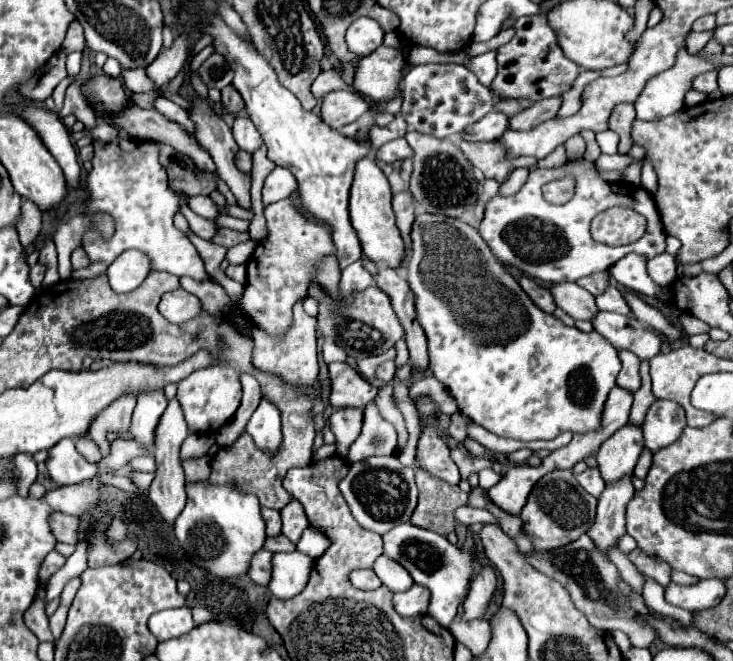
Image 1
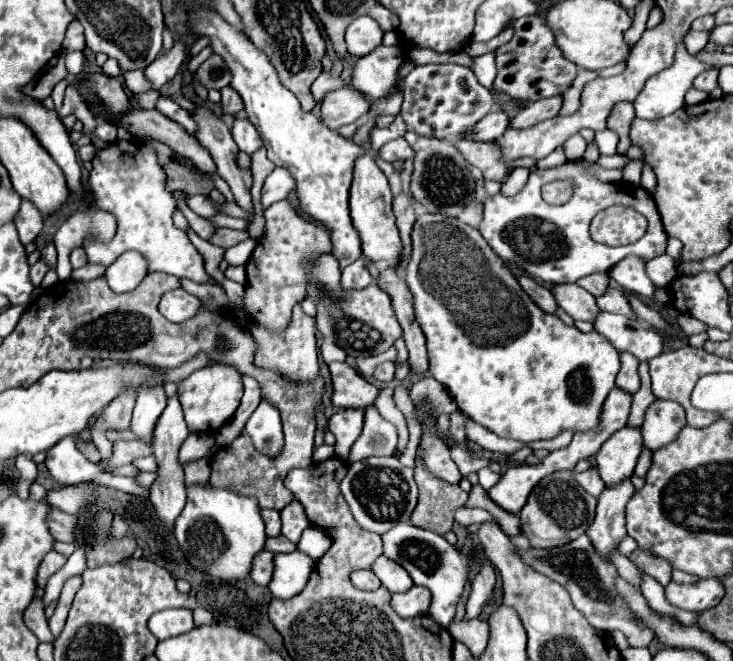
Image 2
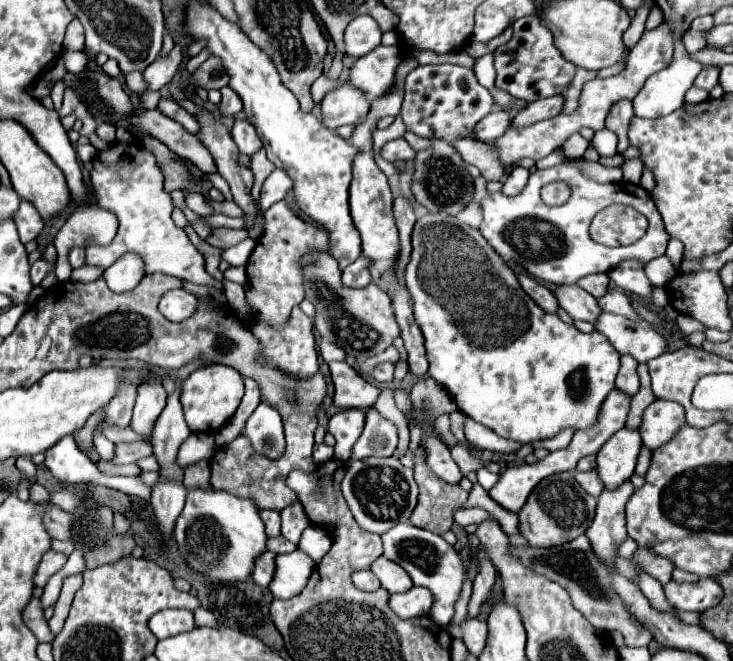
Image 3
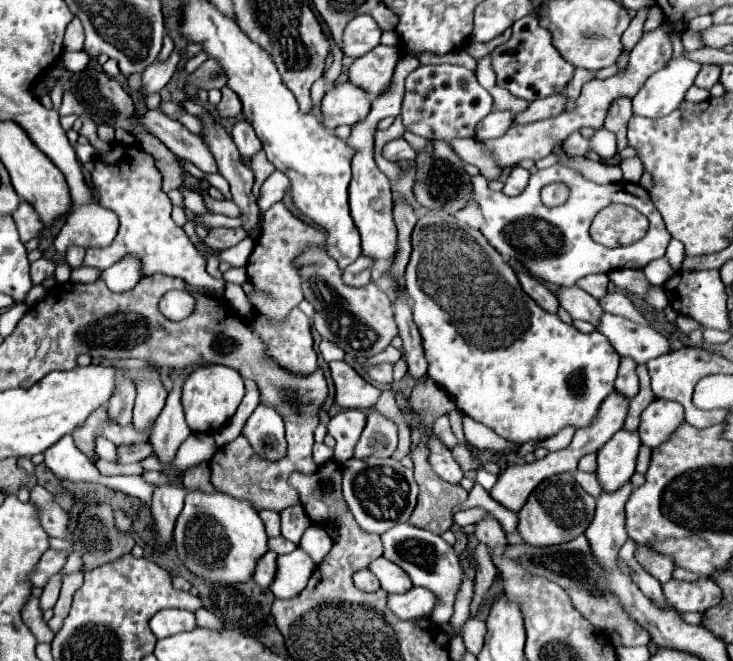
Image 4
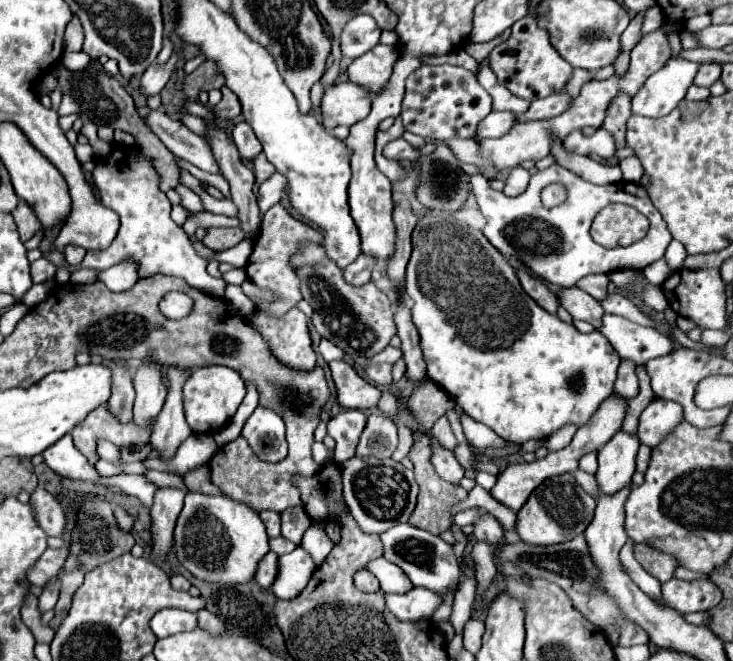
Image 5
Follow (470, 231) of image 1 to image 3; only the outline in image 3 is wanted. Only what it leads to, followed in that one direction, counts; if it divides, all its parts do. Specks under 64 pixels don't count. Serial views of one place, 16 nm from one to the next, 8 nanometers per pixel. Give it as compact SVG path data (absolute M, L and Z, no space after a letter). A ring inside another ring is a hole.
M430 212L418 218L414 232L412 232L412 256L410 262L406 266L406 288L410 292L412 298L412 308L414 308L414 320L422 330L424 336L424 348L426 348L426 356L428 356L428 374L442 384L448 394L454 398L454 402L458 404L458 410L464 412L466 416L470 416L472 420L488 426L490 430L494 430L498 436L520 436L520 438L508 438L508 440L518 440L518 442L534 442L534 440L544 440L544 438L552 438L556 436L562 428L590 428L596 422L600 404L604 402L604 398L614 390L614 380L620 368L620 354L612 348L612 344L608 344L608 340L604 340L604 336L600 336L600 332L590 332L590 334L582 334L580 330L576 330L570 324L564 324L556 314L548 314L544 312L518 284L516 274L512 272L512 268L500 260L500 254L494 252L492 246L486 244L484 236L480 236L480 230L470 228L468 224L460 224L454 216L444 214L444 212Z

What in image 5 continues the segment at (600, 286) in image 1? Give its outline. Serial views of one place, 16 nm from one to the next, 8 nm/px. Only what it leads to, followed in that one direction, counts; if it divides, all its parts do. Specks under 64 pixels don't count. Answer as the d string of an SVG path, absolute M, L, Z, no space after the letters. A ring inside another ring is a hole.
M592 274L592 276L584 276L576 286L588 292L590 296L594 296L596 300L604 300L604 296L608 296L608 284L610 280L606 274Z

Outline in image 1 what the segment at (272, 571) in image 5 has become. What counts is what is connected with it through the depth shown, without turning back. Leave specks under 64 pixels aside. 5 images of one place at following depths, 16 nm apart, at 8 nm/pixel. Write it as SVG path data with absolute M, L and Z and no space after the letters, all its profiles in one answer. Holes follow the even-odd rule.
M268 550L256 552L252 558L248 576L260 586L268 586L268 580L272 578L272 552Z

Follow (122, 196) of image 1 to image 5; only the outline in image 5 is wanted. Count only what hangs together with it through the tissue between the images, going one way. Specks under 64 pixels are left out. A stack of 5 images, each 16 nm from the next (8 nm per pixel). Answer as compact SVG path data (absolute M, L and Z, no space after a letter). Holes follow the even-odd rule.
M114 148L104 162L96 162L96 168L92 172L94 184L98 190L98 198L106 208L112 208L120 216L120 230L114 242L106 250L86 252L84 260L78 266L69 266L61 252L57 249L43 255L56 268L67 268L70 273L82 268L92 270L106 270L112 264L120 264L120 260L136 260L140 264L140 278L152 276L152 274L170 274L180 276L194 288L208 292L212 296L222 298L224 296L224 282L218 282L206 272L206 260L200 258L190 238L184 234L180 226L176 226L170 218L170 200L164 192L158 188L158 176L148 162L148 158L142 158L136 148Z

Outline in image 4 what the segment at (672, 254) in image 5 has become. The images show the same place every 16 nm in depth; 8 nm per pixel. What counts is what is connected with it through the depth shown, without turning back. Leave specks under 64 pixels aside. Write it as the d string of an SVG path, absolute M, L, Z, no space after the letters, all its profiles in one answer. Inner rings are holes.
M672 240L670 244L668 244L668 250L666 250L666 258L668 258L668 262L670 262L670 266L674 268L674 270L680 270L682 268L682 262L684 262L684 246L678 242L678 240Z

